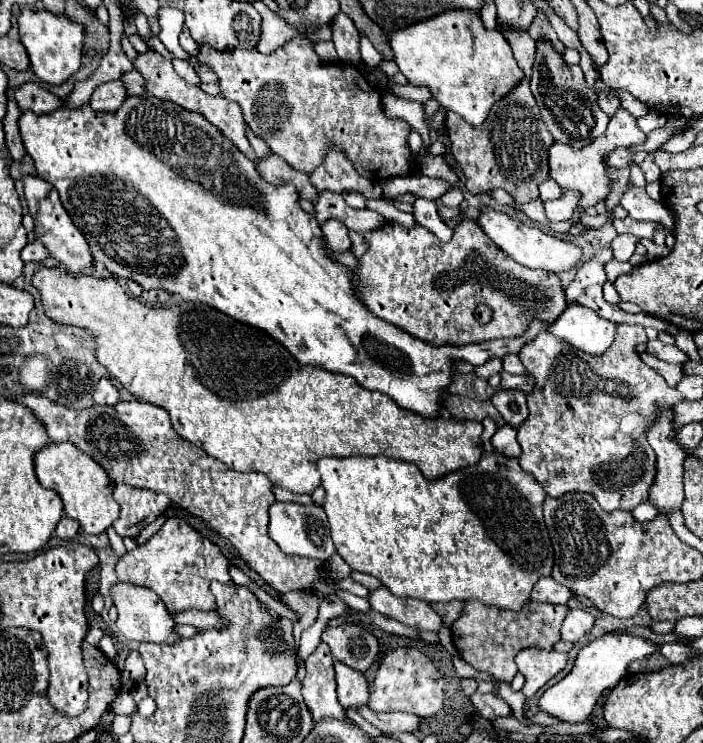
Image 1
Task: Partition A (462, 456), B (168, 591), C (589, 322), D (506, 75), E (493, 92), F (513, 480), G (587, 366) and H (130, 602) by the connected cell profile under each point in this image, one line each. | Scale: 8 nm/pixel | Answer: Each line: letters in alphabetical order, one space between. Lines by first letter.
A
B
C
D E
F
G
H

